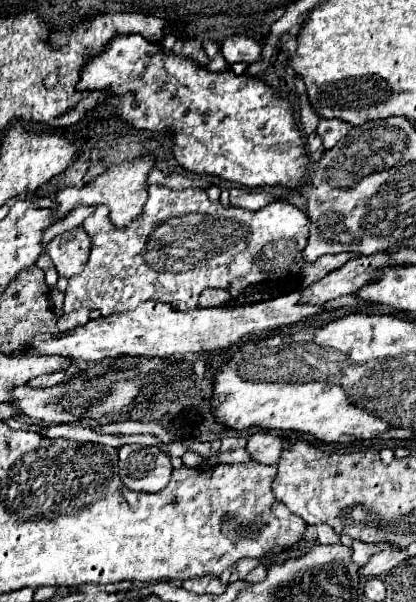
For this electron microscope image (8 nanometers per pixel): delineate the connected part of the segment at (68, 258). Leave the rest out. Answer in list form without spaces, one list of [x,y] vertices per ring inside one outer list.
[[[82,227],[70,229],[62,235],[56,235],[50,243],[48,243],[48,255],[54,261],[60,277],[70,279],[72,275],[78,275],[82,271],[82,267],[86,265],[84,261],[90,255],[90,239],[84,233]]]

